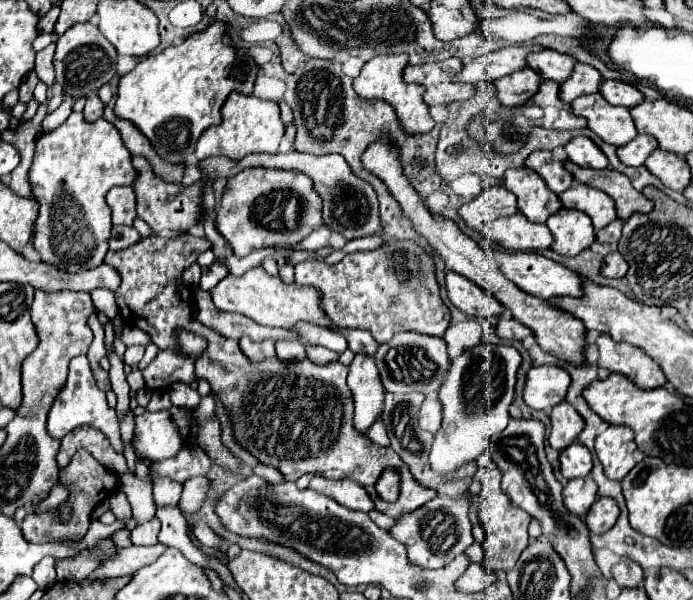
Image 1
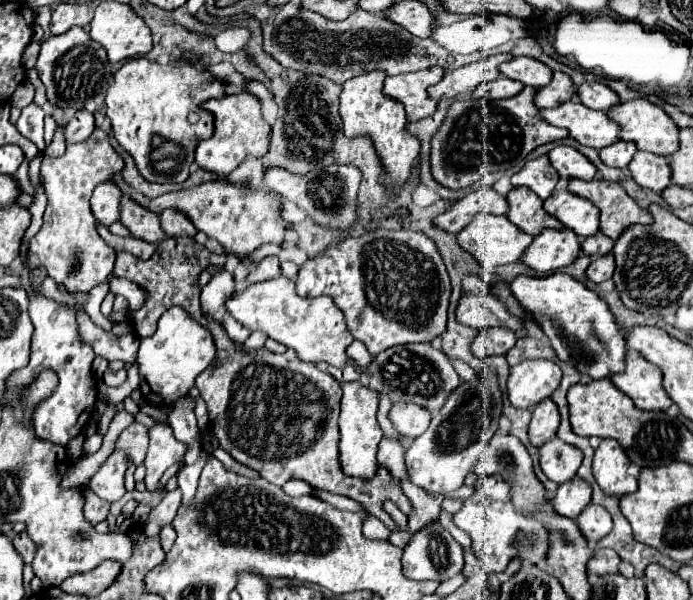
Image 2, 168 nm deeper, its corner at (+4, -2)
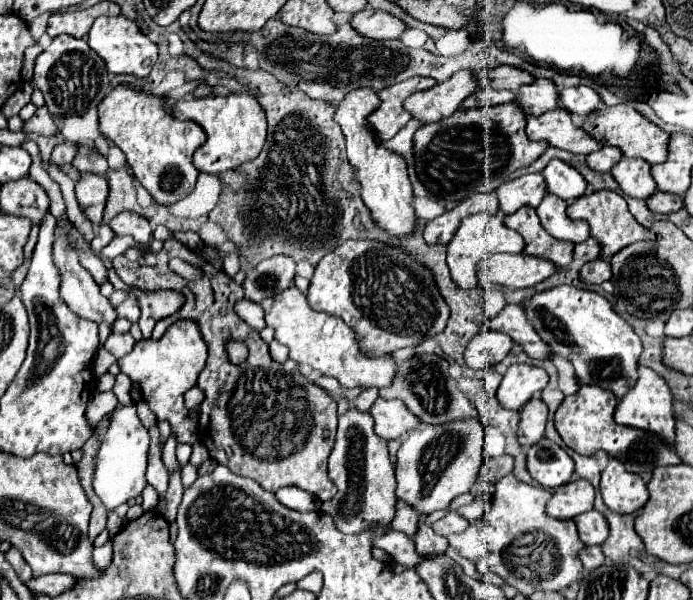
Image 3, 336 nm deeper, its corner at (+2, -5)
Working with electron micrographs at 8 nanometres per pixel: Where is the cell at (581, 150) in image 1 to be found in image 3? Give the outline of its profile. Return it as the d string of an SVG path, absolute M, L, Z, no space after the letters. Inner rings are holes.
M552 159L542 173L546 177L548 191L568 203L586 193L586 187L588 187L586 179L562 159Z

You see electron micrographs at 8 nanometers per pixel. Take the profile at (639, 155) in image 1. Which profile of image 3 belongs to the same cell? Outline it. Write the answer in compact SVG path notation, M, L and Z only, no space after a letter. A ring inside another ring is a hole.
M602 147L600 151L590 153L586 159L588 159L588 167L592 167L594 171L608 173L622 157L624 157L622 151L616 147Z

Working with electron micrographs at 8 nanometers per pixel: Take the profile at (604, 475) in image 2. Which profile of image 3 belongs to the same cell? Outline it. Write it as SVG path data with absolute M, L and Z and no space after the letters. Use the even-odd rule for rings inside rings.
M614 457L608 459L608 465L602 471L600 491L604 503L616 513L634 513L648 501L646 483L640 481L638 475L628 473L622 461L616 461Z

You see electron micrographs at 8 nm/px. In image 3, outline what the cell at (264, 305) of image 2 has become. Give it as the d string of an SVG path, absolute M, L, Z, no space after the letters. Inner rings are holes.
M296 285L276 293L274 297L262 299L260 305L266 311L266 325L276 331L274 339L290 349L290 359L296 363L306 363L324 375L336 377L342 387L362 385L380 389L392 383L392 377L396 375L396 363L390 359L390 355L380 359L360 355L352 329L340 317L312 311L306 303L306 295L300 293Z

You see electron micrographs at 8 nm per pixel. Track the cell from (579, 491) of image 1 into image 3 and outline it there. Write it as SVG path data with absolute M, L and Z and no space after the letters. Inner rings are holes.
M574 479L554 491L546 513L554 519L574 519L576 515L594 509L594 487L586 479Z

